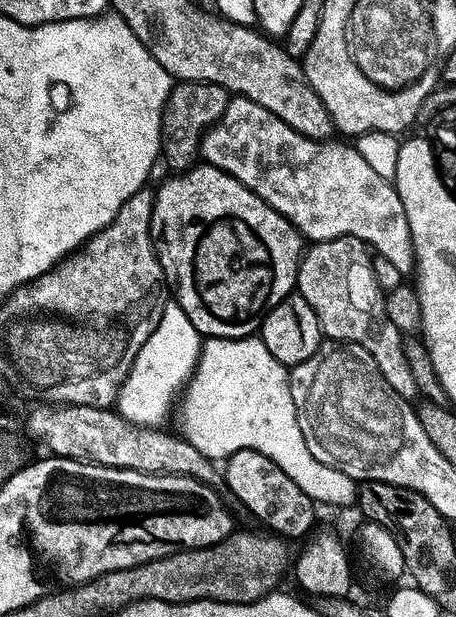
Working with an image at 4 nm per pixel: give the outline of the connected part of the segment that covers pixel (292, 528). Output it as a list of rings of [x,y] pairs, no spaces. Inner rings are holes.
[[[244,449],[224,462],[223,472],[228,492],[233,492],[234,499],[255,520],[262,521],[265,524],[262,526],[268,532],[293,543],[300,537],[308,538],[314,532],[313,524],[316,523],[319,512],[317,502],[303,495],[303,491],[299,491],[295,484],[295,479],[291,479],[276,463],[267,459],[267,455]]]

